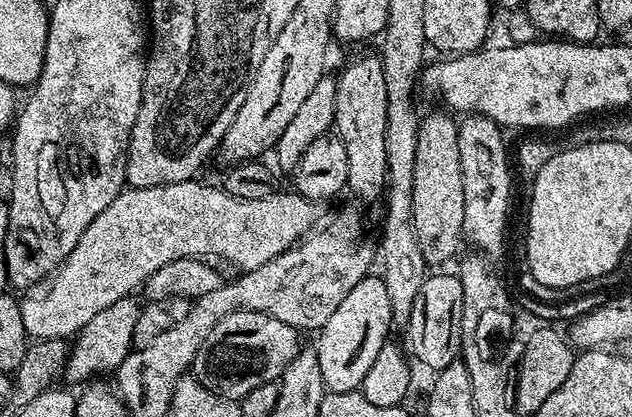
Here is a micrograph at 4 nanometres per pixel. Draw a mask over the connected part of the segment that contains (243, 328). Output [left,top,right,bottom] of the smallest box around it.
[191,309,301,401]

